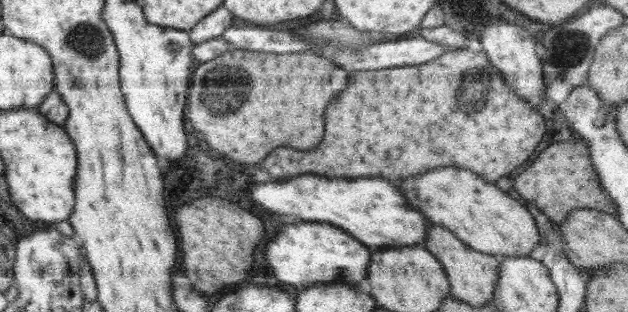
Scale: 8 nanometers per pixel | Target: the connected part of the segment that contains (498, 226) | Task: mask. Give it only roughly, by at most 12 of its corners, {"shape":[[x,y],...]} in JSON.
{"shape":[[470,170],[402,182],[410,206],[478,252],[529,256],[528,210]]}

